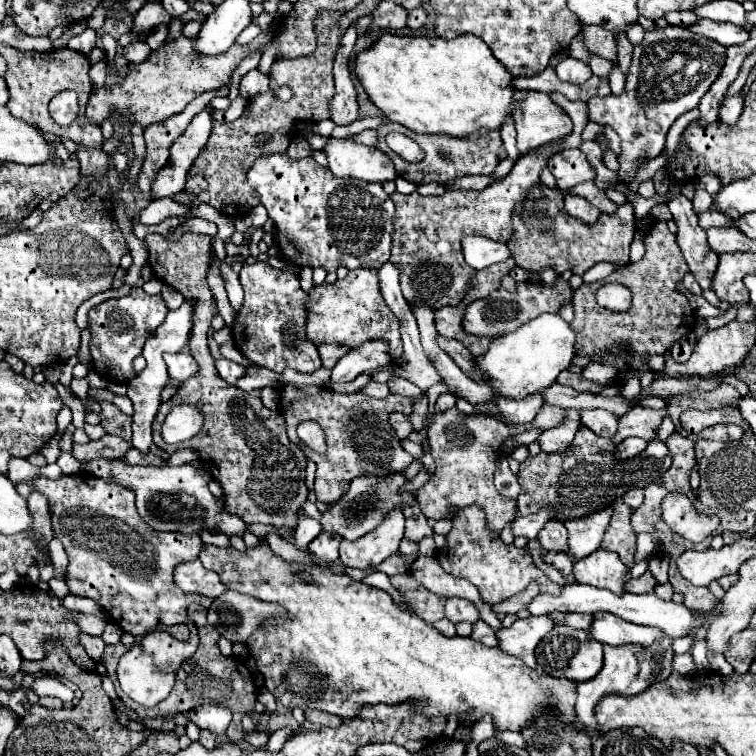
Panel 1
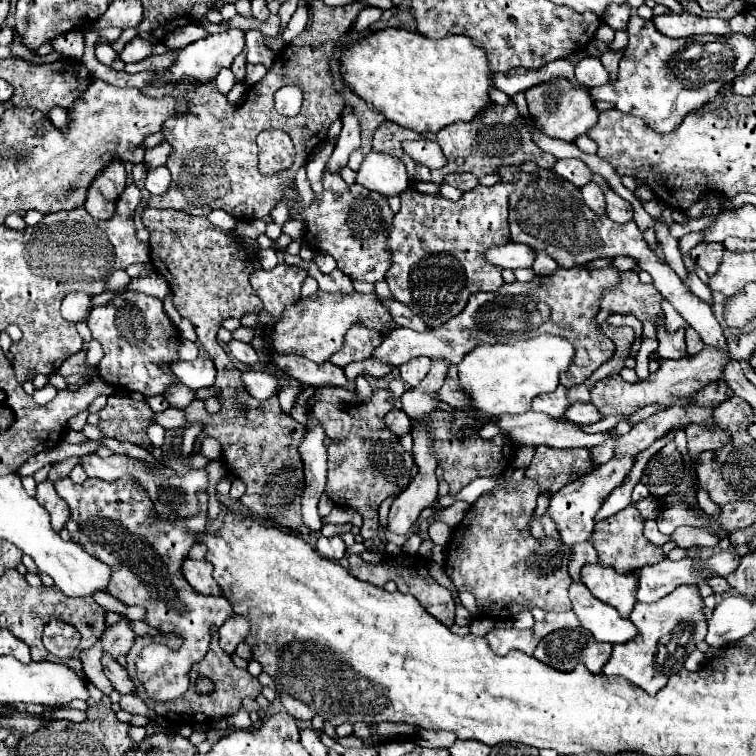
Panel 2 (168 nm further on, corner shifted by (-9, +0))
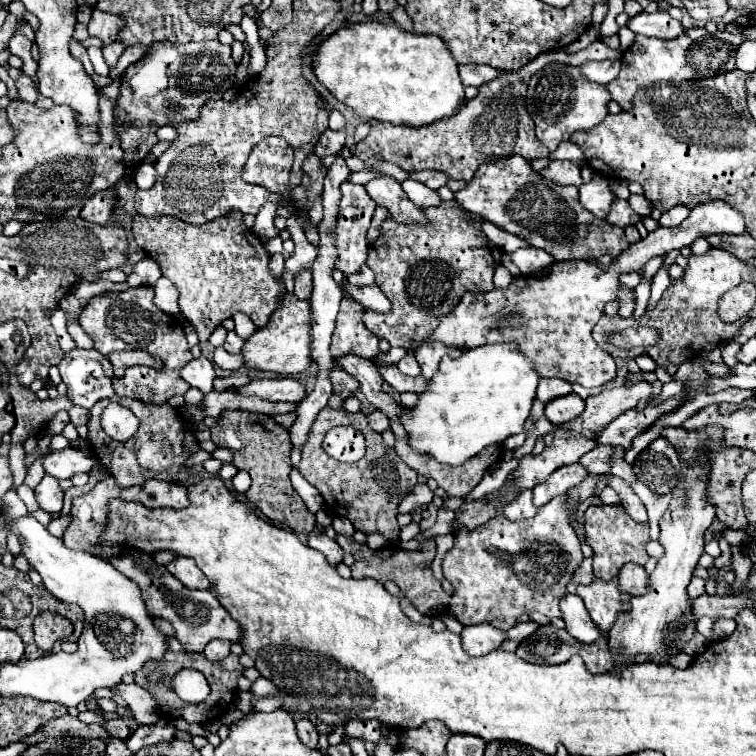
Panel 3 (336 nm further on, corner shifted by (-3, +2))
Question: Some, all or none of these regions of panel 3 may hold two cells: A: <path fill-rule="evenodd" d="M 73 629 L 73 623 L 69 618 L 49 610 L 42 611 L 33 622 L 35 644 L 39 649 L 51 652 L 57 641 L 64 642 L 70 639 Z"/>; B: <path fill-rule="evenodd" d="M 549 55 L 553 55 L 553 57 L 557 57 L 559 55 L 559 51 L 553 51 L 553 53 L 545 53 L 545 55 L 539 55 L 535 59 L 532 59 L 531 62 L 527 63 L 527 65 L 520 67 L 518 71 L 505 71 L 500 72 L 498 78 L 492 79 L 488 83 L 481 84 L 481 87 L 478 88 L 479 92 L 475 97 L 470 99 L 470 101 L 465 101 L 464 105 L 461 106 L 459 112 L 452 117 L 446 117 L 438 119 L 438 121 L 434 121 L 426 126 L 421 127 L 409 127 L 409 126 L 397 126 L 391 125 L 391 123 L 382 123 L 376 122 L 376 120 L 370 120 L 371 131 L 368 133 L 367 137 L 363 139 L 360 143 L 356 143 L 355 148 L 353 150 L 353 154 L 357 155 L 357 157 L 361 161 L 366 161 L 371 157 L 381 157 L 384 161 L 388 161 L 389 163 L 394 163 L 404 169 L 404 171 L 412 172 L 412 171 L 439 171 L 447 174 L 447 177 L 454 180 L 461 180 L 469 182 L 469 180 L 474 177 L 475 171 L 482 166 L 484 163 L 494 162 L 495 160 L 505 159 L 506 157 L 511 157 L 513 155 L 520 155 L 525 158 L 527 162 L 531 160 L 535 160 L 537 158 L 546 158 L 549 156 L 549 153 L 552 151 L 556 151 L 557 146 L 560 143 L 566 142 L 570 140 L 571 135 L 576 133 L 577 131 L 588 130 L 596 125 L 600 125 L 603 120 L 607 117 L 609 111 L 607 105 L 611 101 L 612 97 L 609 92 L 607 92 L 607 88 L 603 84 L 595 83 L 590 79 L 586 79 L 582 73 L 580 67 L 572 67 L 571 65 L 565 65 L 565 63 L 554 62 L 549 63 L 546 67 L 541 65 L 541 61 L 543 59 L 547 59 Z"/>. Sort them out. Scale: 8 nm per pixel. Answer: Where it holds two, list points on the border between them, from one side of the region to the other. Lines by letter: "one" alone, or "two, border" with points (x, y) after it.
A: one
B: two, border (542, 68), (539, 68), (527, 83), (525, 106), (533, 122), (536, 138), (549, 152)

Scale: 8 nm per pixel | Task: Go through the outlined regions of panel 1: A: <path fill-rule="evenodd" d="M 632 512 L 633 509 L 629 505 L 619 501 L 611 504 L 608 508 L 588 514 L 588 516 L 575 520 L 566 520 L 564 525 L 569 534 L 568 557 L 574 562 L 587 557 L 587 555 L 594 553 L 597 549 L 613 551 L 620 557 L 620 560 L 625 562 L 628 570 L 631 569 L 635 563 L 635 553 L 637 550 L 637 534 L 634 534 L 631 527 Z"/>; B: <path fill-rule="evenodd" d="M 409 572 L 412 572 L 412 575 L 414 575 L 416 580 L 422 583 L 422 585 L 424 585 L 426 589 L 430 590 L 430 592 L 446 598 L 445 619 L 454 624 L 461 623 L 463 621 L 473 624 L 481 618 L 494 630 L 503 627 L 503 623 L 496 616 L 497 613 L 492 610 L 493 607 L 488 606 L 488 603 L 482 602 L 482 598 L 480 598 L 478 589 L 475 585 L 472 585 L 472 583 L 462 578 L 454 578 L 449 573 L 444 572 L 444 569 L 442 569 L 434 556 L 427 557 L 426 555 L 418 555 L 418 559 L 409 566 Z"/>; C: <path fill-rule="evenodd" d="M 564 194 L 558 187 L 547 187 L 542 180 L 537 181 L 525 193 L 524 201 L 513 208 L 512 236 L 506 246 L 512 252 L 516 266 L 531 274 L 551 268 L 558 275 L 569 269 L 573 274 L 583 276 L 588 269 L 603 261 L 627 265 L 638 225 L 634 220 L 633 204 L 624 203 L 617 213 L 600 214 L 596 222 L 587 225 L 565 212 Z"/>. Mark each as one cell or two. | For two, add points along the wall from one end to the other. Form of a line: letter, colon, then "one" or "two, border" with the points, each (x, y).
A: two, border (614, 504), (611, 517), (599, 542), (599, 548)
B: two, border (446, 598), (450, 596), (467, 598), (481, 617)
C: one

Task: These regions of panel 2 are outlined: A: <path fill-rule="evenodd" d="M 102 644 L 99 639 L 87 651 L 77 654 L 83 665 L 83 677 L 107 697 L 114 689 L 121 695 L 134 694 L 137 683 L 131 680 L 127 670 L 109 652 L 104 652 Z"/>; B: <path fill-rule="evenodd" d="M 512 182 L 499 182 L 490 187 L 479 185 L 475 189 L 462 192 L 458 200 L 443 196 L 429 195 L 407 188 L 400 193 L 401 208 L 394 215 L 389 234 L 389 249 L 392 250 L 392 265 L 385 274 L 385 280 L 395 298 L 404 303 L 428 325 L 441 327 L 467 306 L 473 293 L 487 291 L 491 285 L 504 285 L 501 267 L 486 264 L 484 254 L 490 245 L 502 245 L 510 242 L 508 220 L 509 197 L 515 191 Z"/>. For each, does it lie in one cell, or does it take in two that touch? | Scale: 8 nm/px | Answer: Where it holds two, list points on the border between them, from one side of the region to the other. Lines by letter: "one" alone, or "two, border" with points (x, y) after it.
A: two, border (104, 652), (100, 659), (102, 670), (114, 688)
B: one

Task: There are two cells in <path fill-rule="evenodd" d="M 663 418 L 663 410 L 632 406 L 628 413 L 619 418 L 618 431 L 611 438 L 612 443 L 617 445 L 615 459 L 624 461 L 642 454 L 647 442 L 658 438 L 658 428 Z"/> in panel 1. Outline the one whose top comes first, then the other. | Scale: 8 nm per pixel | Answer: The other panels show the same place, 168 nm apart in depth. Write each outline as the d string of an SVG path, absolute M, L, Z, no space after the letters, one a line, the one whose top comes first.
M632 406L628 413L619 418L618 431L611 441L614 445L619 446L619 442L628 437L641 437L645 442L656 440L663 418L663 410Z
M628 437L619 442L619 446L616 446L614 457L617 461L628 460L642 454L646 447L647 442L641 437Z

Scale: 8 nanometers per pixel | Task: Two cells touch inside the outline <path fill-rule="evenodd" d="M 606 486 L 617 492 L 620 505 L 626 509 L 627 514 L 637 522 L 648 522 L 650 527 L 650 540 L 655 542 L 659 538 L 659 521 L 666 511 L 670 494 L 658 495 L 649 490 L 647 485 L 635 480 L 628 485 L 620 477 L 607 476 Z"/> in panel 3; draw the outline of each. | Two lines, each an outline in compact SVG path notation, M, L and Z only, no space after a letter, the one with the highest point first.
M607 476L604 481L606 486L612 487L617 492L620 505L626 509L627 514L637 522L648 522L648 513L640 497L634 493L631 486L620 477Z
M635 480L629 486L631 486L631 489L640 497L643 505L645 505L650 527L650 540L655 542L659 538L659 521L668 507L670 494L655 494L647 488L647 485L644 485L639 480Z

